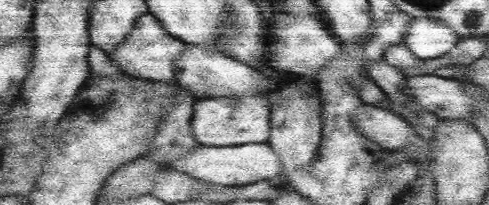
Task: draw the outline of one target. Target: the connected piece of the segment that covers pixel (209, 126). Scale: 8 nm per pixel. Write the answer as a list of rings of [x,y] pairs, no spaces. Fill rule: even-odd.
[[[245,95],[245,97],[219,97],[203,99],[195,103],[191,129],[193,137],[205,147],[235,147],[247,143],[267,143],[271,131],[271,107],[267,95]]]

